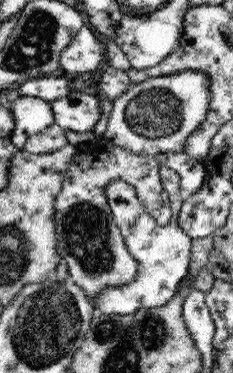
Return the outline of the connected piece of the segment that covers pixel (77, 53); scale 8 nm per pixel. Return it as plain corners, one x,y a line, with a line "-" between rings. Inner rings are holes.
88,25
78,30
67,48
61,52
59,64
62,73
81,74
103,66
103,40

